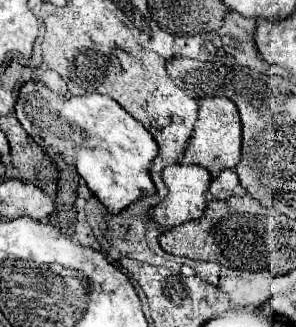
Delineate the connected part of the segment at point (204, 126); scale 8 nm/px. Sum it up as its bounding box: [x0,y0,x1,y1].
[182,97,242,177]

